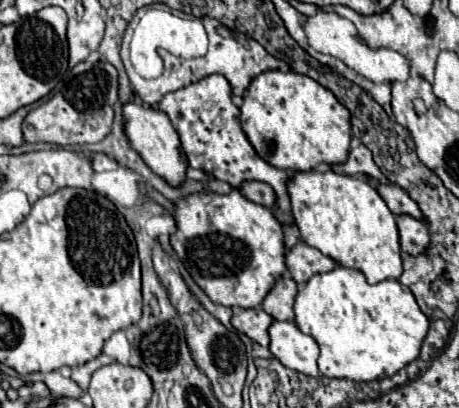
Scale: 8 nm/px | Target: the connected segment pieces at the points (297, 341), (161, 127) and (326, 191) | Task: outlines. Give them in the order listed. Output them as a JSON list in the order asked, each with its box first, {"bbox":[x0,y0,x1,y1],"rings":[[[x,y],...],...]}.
[{"bbox":[270,322,320,376],"rings":[[[274,322],[270,328],[270,352],[286,366],[306,376],[320,376],[316,366],[318,344],[312,336],[300,332],[294,322]]]},{"bbox":[124,100,188,186],"rings":[[[132,100],[124,106],[124,130],[132,144],[132,148],[142,156],[142,160],[148,164],[148,168],[158,174],[162,180],[166,180],[170,186],[180,186],[186,180],[188,160],[180,144],[180,136],[170,124],[170,118],[164,112],[156,112],[152,108],[142,106],[140,102]]]},{"bbox":[286,170,402,284],"rings":[[[306,170],[294,172],[288,178],[286,188],[294,222],[308,246],[332,256],[332,260],[346,268],[360,270],[368,284],[400,278],[402,258],[394,214],[366,178],[344,176],[332,170]]]}]

